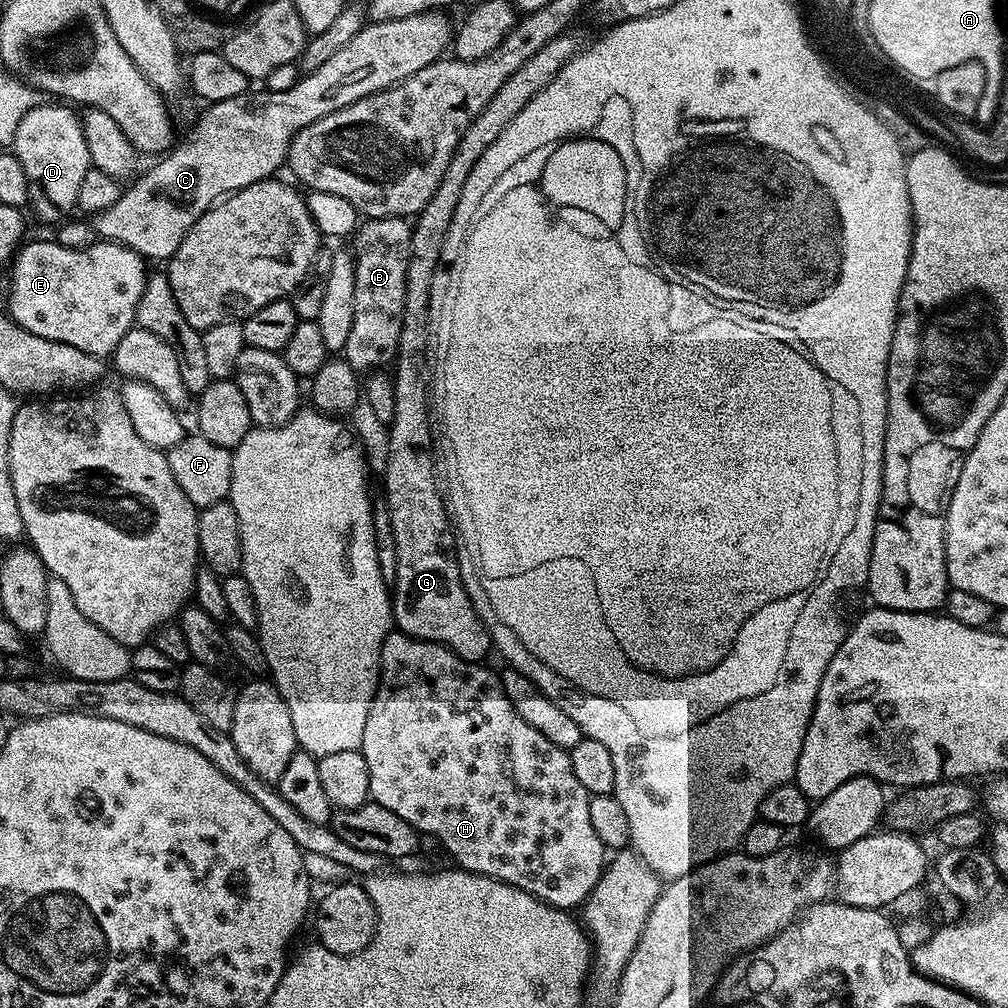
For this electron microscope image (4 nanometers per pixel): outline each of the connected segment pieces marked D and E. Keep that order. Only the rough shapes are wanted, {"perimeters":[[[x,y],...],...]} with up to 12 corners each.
{"perimeters":[[[41,102],[11,151],[44,220],[78,205],[93,167],[79,115]],[[52,238],[10,264],[8,315],[111,357],[150,275],[126,245]]]}

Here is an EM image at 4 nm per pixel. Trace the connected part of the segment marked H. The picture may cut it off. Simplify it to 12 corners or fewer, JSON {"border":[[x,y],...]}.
{"border":[[389,632],[370,796],[555,908],[606,867],[588,791],[499,675]]}

